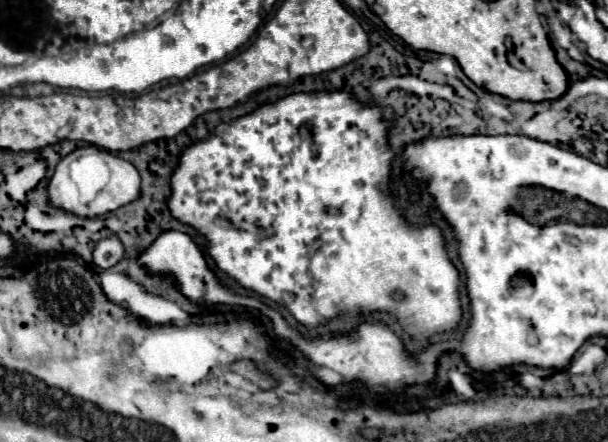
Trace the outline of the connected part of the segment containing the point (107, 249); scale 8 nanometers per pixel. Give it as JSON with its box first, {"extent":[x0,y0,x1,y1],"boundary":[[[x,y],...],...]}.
{"extent":[93,238,123,268],"boundary":[[[107,238],[101,240],[95,250],[93,250],[93,262],[99,268],[111,268],[123,258],[123,246],[117,238]]]}

